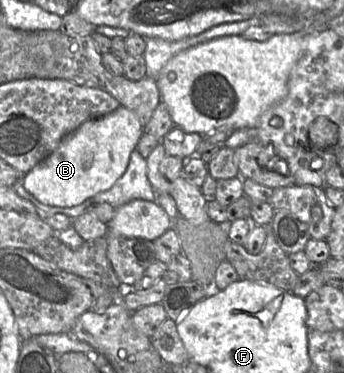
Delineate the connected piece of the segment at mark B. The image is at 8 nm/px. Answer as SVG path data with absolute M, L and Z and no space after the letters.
M120 105L112 113L88 120L65 135L58 147L22 178L24 188L45 205L77 206L111 188L125 173L143 133L144 127L134 112Z

